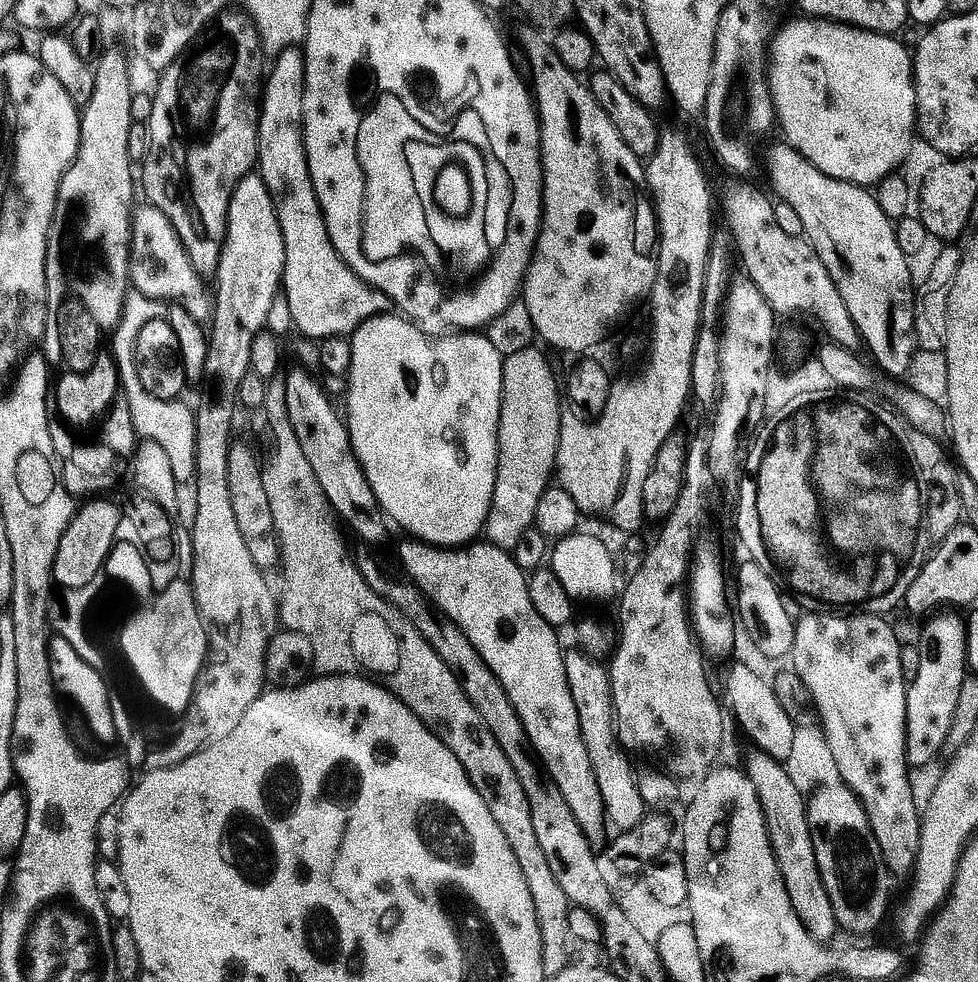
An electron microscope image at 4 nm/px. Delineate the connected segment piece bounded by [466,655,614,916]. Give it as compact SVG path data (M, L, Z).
M473 655L470 658L466 691L472 699L472 705L480 710L480 717L488 725L492 735L500 741L500 747L507 752L516 777L526 790L530 814L534 818L534 834L538 834L538 846L542 846L542 854L546 854L546 862L550 862L554 882L558 882L558 886L566 894L569 905L576 907L577 904L590 915L596 916L600 912L600 900L608 900L614 893L598 871L597 853L575 820L574 811L567 805L566 798L549 783L542 771L541 761L530 751L528 734L524 731L520 716L514 710L502 682L492 673L490 666L484 664L481 656Z

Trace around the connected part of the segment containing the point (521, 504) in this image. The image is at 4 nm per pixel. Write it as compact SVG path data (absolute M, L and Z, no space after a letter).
M533 346L514 354L513 357L504 361L504 401L502 402L502 414L500 415L500 461L498 462L498 478L494 486L494 498L492 499L492 509L488 515L488 523L486 525L486 536L491 543L498 545L499 548L505 550L515 550L522 534L526 534L526 530L533 527L536 523L536 511L538 510L538 502L542 498L542 494L548 491L554 480L556 470L556 455L558 454L558 442L560 441L560 417L562 415L562 407L560 408L560 394L562 398L562 388L556 385L556 372L552 369L552 364L539 352L539 347Z

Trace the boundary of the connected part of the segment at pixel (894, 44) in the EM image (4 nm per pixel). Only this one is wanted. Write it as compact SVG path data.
M799 18L800 20L794 22L789 21L781 30L775 35L770 48L770 65L769 65L769 88L771 95L773 96L773 104L776 110L777 123L779 129L783 130L785 141L795 148L800 155L804 156L810 163L815 166L816 169L822 170L828 177L838 178L840 181L850 181L852 184L857 184L860 187L873 187L880 183L881 180L889 176L891 173L895 173L900 167L898 167L909 154L912 148L912 142L916 139L916 133L918 130L918 117L917 117L917 104L916 104L916 88L915 88L915 76L913 74L913 55L910 48L906 48L897 37L879 35L876 32L864 31L861 28L850 27L848 24L838 24L828 20L814 20L811 18Z

